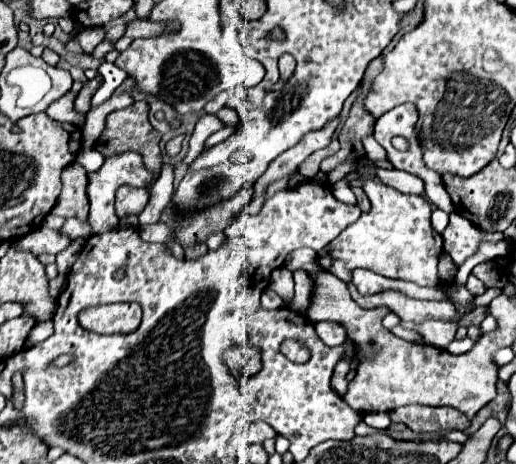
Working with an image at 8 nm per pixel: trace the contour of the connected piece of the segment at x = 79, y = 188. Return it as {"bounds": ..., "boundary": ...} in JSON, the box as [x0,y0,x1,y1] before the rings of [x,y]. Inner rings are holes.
{"bounds":[51,162,89,220],"boundary":[[[73,162],[61,175],[62,190],[51,213],[67,215],[77,220],[87,220],[89,200],[87,200],[87,172],[83,166]]]}

